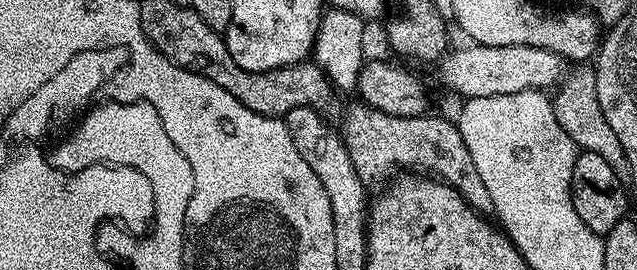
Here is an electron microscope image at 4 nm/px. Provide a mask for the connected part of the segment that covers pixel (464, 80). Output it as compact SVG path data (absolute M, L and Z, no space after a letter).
M466 44L460 50L448 49L438 59L439 78L463 100L468 98L496 98L526 90L550 91L558 87L564 77L565 59L545 48L529 48L521 44L512 46L481 46Z

